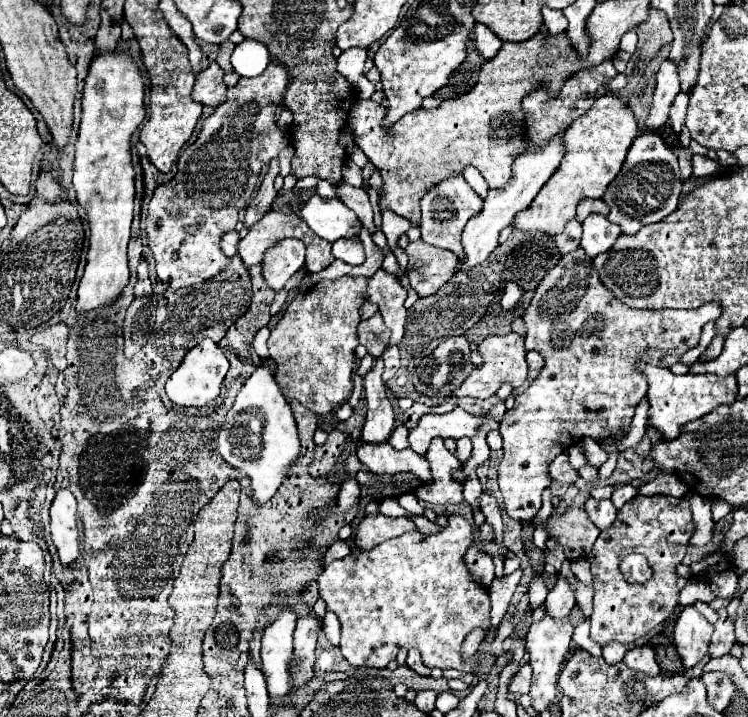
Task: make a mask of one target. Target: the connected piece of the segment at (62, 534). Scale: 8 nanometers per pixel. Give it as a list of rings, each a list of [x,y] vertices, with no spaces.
[[[58,489],[50,505],[50,533],[58,549],[60,563],[68,567],[80,557],[76,529],[76,497],[68,489]]]

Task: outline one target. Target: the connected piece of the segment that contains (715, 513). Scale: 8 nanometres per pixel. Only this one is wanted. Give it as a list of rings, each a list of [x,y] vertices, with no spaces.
[[[714,499],[714,501],[712,501],[712,519],[714,519],[714,521],[720,521],[720,519],[726,517],[730,511],[732,511],[732,507],[730,507],[728,503],[724,503],[724,501],[720,501],[720,499]]]

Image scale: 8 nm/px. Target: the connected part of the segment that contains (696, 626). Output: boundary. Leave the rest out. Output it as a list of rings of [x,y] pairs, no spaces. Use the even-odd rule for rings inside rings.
[[[686,605],[674,625],[674,647],[682,659],[684,669],[700,663],[708,653],[708,643],[712,637],[714,625],[710,625],[692,605]]]

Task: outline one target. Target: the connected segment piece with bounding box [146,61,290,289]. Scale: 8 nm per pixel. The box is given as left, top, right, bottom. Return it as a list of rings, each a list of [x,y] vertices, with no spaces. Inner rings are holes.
[[[270,61],[264,73],[260,73],[258,77],[240,77],[234,87],[228,87],[226,101],[220,103],[214,113],[204,121],[198,139],[188,145],[180,155],[174,179],[156,187],[146,215],[146,239],[156,261],[158,279],[162,283],[168,283],[174,289],[192,287],[216,277],[228,267],[230,257],[224,255],[220,247],[222,235],[234,231],[238,223],[238,213],[248,205],[254,193],[260,169],[290,143],[288,133],[276,125],[276,111],[284,99],[288,83],[290,77],[286,67],[274,61]]]

